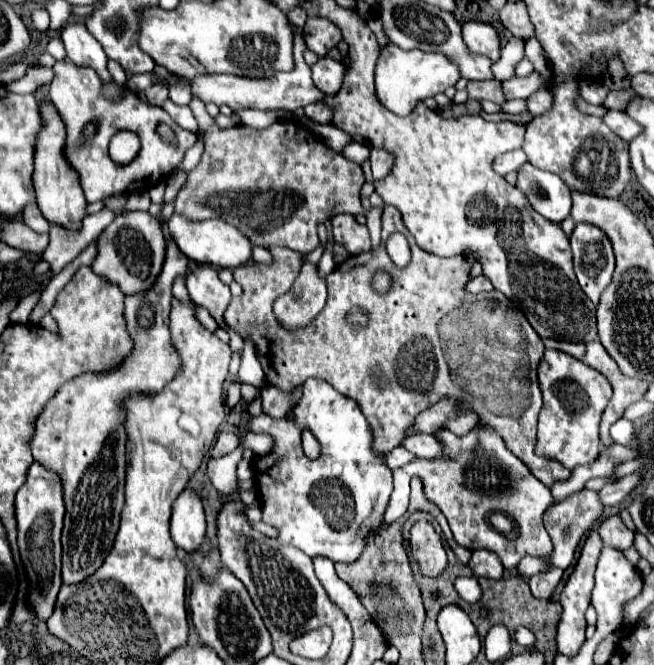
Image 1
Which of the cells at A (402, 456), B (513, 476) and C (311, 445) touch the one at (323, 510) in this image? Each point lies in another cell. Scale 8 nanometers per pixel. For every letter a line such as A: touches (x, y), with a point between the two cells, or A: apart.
A: touches (386, 464)
B: touches (389, 497)
C: touches (316, 441)

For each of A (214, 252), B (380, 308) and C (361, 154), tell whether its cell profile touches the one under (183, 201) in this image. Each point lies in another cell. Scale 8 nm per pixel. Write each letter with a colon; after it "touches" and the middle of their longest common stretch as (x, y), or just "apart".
A: touches (220, 219)
B: touches (289, 248)
C: touches (350, 160)

